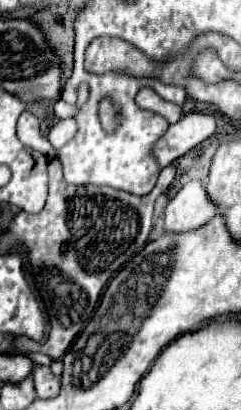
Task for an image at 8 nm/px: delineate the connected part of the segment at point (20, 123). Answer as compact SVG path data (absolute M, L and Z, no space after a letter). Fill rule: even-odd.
M23 112L19 116L17 121L17 136L19 136L19 140L25 146L29 146L33 150L37 150L37 152L41 152L41 154L45 154L49 158L57 156L57 150L51 146L51 142L45 136L41 136L39 122L37 122L37 118L31 112Z

